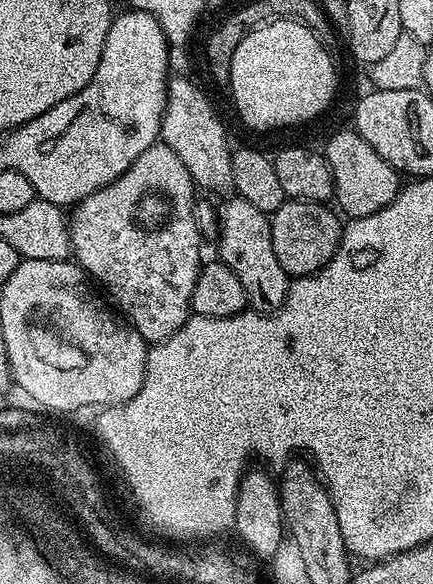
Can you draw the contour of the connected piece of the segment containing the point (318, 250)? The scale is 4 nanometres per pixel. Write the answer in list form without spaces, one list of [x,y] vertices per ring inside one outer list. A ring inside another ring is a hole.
[[[287,199],[270,216],[272,250],[276,253],[280,266],[284,266],[287,276],[312,276],[336,254],[344,224],[333,207],[326,207],[330,206],[317,200]]]

